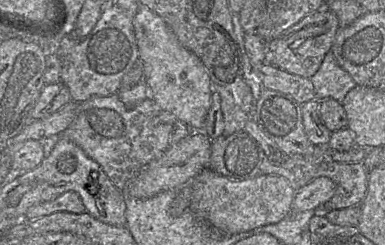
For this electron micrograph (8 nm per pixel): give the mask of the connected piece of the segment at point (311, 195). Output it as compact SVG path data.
M319 177L297 190L292 210L316 211L330 201L336 193L336 183L328 177Z

